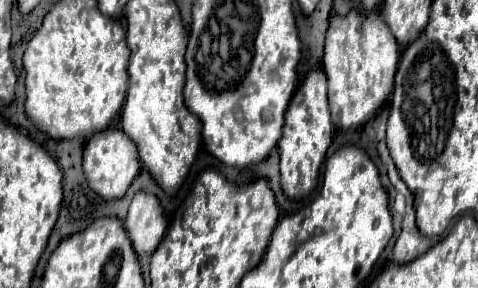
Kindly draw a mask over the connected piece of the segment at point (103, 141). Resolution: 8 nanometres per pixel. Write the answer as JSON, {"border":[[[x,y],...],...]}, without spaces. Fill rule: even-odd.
{"border":[[[112,125],[106,131],[100,131],[92,139],[88,139],[84,147],[84,175],[90,189],[94,189],[102,199],[120,199],[128,191],[134,177],[140,173],[140,161],[136,157],[136,145],[128,139],[128,135],[118,127]]]}

